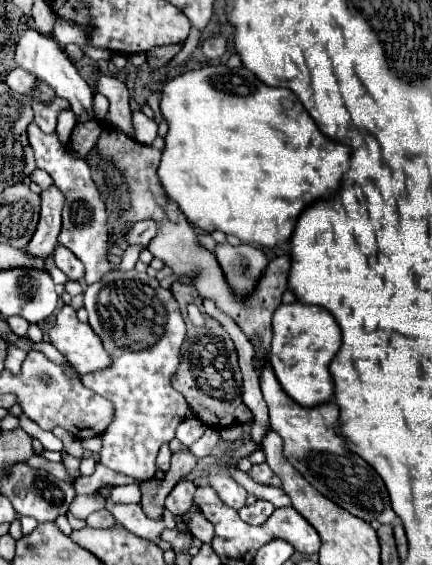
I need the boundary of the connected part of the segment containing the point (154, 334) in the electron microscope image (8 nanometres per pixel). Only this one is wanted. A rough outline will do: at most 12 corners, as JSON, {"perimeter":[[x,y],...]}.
{"perimeter":[[145,272],[85,288],[111,366],[101,464],[155,476],[189,404],[171,386],[185,320]]}

